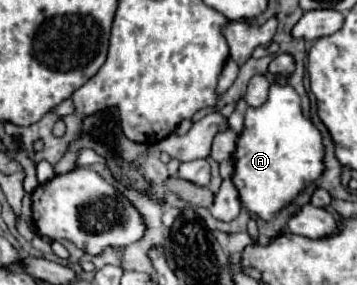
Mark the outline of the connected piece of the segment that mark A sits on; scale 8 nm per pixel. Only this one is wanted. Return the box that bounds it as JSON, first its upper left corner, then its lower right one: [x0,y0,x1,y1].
[233,82,325,222]

